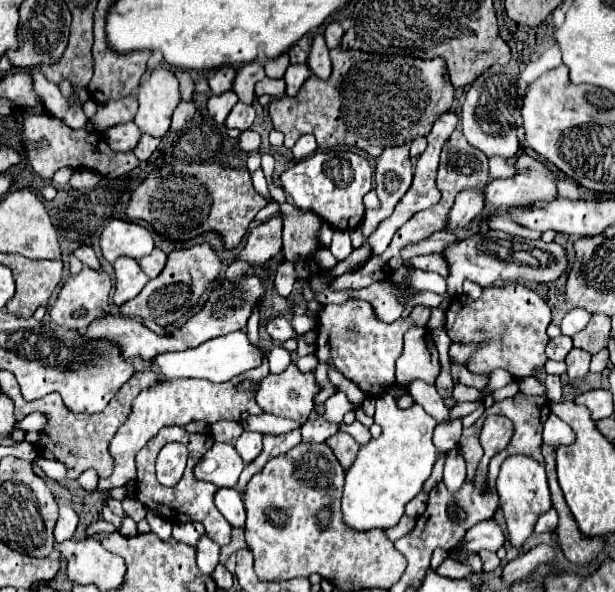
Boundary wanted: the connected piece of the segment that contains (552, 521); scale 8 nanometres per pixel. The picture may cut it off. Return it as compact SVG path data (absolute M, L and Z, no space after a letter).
M550 509L548 513L544 513L538 523L536 523L536 533L542 533L542 531L554 531L558 527L558 513L556 509Z

